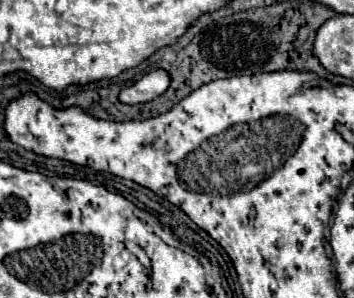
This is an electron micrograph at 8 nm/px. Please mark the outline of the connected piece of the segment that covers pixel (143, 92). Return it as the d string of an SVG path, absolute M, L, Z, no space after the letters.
M156 70L146 74L142 80L138 80L134 86L124 88L120 92L120 102L124 104L142 104L154 100L156 96L164 94L170 84L170 78L164 70Z

